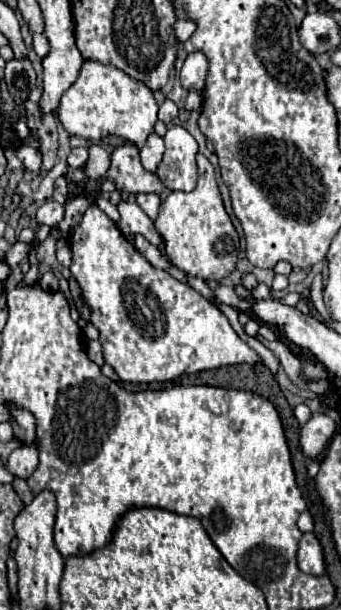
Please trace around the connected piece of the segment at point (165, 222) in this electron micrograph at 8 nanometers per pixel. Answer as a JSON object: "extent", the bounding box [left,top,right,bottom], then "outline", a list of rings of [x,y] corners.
{"extent":[156,154,240,280],"outline":[[[198,154],[196,188],[192,192],[170,192],[160,204],[156,228],[164,238],[162,254],[184,274],[194,274],[204,280],[220,280],[228,276],[238,262],[240,238],[228,212],[224,210],[214,166],[202,154]]]}

